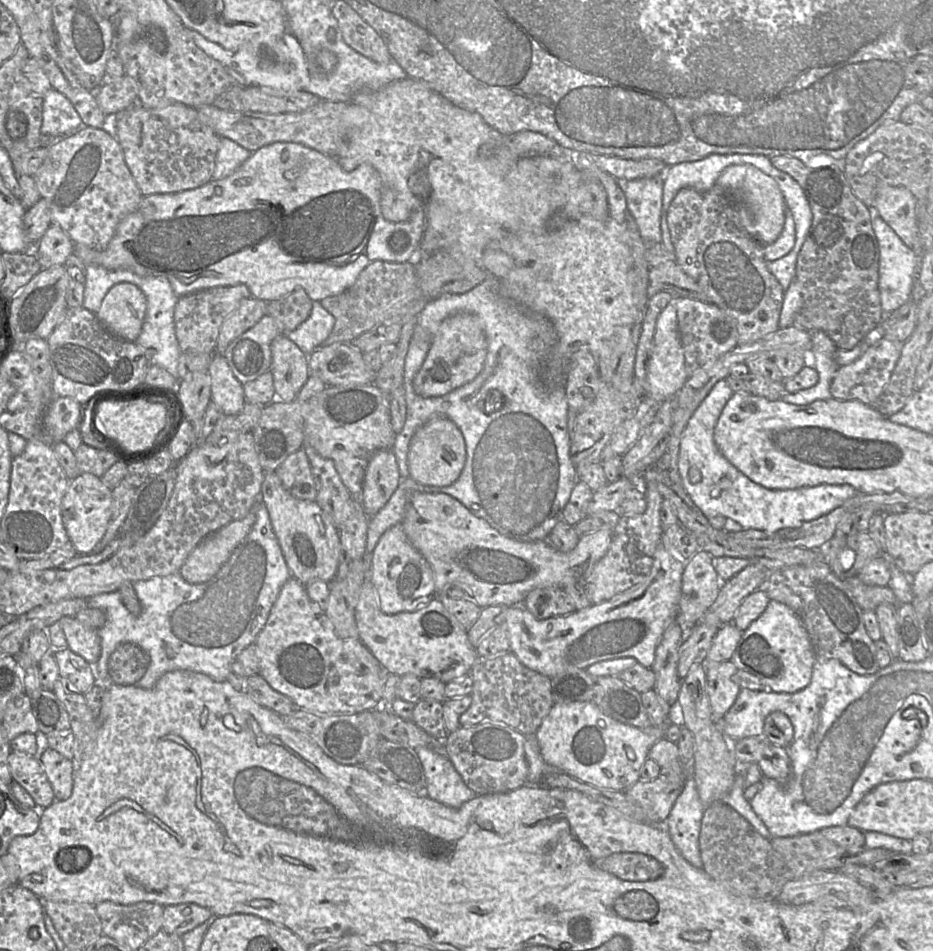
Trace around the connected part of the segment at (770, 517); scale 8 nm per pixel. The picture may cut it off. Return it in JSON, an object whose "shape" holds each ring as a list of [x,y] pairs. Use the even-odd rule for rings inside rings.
{"shape":[[[726,380],[718,381],[691,415],[679,441],[677,471],[681,483],[694,505],[705,517],[723,516],[739,523],[743,529],[756,529],[767,533],[775,533],[781,529],[798,528],[805,522],[815,520],[828,514],[835,508],[841,506],[845,501],[858,494],[858,492],[848,484],[820,484],[796,489],[773,490],[750,480],[720,453],[714,441],[714,430],[717,421],[723,408],[733,394],[734,391],[730,388]],[[691,468],[697,468],[701,472],[702,479],[697,483],[692,483],[689,479]]]}

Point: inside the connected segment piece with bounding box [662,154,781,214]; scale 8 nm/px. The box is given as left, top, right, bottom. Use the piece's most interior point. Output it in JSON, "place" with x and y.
{"place":[701,175]}

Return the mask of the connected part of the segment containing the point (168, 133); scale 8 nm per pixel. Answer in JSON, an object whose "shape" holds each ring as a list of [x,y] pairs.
{"shape":[[[172,104],[158,109],[133,105],[116,116],[114,136],[123,150],[125,163],[143,196],[190,190],[212,180],[221,137],[201,121],[194,108],[184,104]]]}

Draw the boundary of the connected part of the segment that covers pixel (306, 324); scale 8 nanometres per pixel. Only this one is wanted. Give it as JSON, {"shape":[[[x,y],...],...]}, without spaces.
{"shape":[[[313,301],[309,317],[296,329],[284,333],[306,354],[310,354],[328,338],[335,324],[334,317],[319,301]]]}

